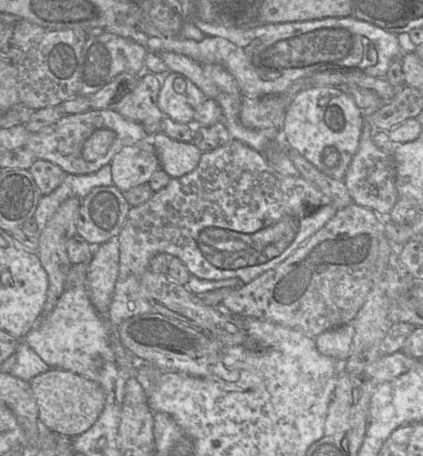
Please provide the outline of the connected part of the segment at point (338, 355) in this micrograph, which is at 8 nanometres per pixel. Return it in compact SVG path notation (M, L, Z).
M351 322L324 331L315 337L315 343L322 355L331 357L339 363L344 363L350 355L353 337L354 327Z

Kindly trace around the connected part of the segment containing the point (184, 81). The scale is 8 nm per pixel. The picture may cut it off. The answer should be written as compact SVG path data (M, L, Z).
M167 71L155 75L161 75L162 79L162 85L158 94L158 107L164 117L169 117L178 123L192 124L195 112L206 99L202 91L192 81L181 74Z

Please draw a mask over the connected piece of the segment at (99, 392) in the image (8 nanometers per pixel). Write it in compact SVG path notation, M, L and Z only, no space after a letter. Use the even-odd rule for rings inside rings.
M50 368L34 377L30 385L43 427L71 438L87 431L105 406L105 392L97 382L68 370Z

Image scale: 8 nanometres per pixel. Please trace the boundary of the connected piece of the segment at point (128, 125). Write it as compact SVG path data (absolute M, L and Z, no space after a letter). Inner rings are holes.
M88 110L83 113L63 115L57 122L47 126L37 133L32 133L28 139L26 149L30 150L36 159L50 161L61 167L67 174L91 174L97 172L101 167L109 164L114 155L123 147L132 146L137 142L150 139L141 124L123 117L118 111ZM99 129L110 129L116 133L115 140L107 153L95 161L88 162L82 156L85 141Z

